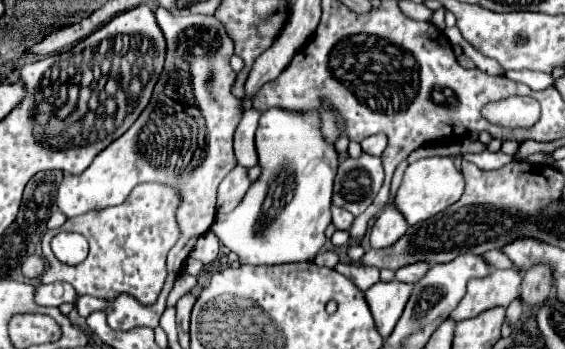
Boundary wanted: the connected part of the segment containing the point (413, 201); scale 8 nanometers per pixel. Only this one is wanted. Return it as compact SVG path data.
M426 157L408 165L408 169L404 171L402 185L396 193L394 205L406 217L408 225L414 225L418 221L430 219L432 215L440 213L448 205L456 203L462 197L462 193L464 193L464 177L454 165L454 159L452 157Z

